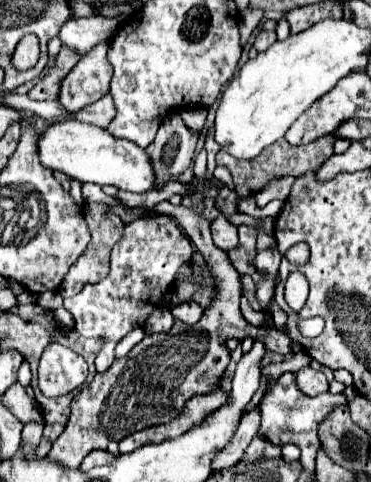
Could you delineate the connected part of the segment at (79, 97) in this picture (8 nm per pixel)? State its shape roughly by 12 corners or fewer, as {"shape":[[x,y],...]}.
{"shape":[[107,42],[63,78],[59,104],[69,114],[109,92]]}

